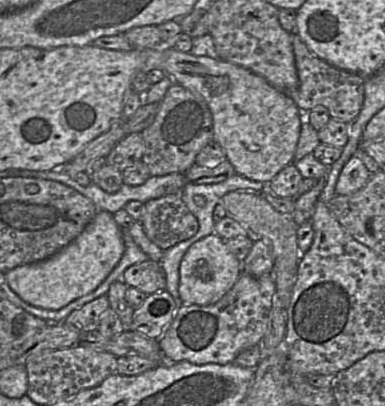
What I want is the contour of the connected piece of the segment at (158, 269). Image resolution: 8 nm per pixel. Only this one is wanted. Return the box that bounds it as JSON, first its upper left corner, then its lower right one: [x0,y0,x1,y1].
[121,260,166,295]

